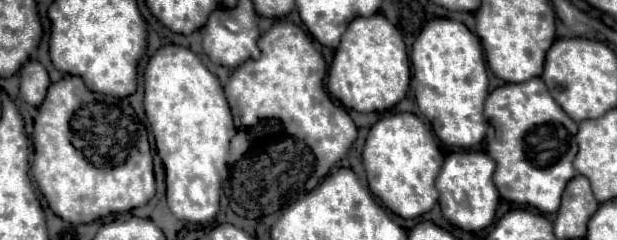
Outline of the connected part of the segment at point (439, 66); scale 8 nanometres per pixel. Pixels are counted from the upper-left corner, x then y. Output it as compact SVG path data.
M434 19L422 29L416 43L412 45L410 59L414 69L410 87L416 93L418 109L426 119L430 119L438 139L448 147L460 147L460 149L470 149L478 145L486 135L486 123L482 111L484 111L484 99L488 95L488 73L486 73L486 63L478 37L460 21Z

